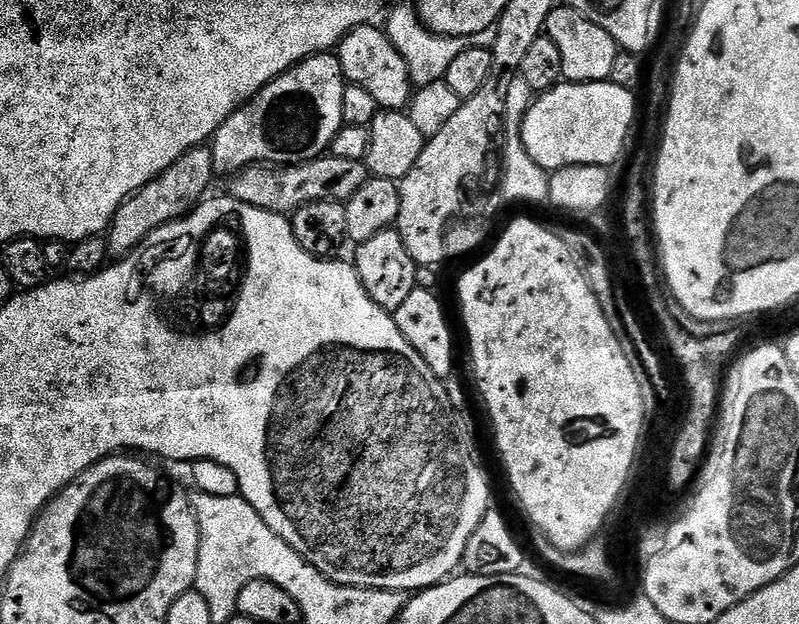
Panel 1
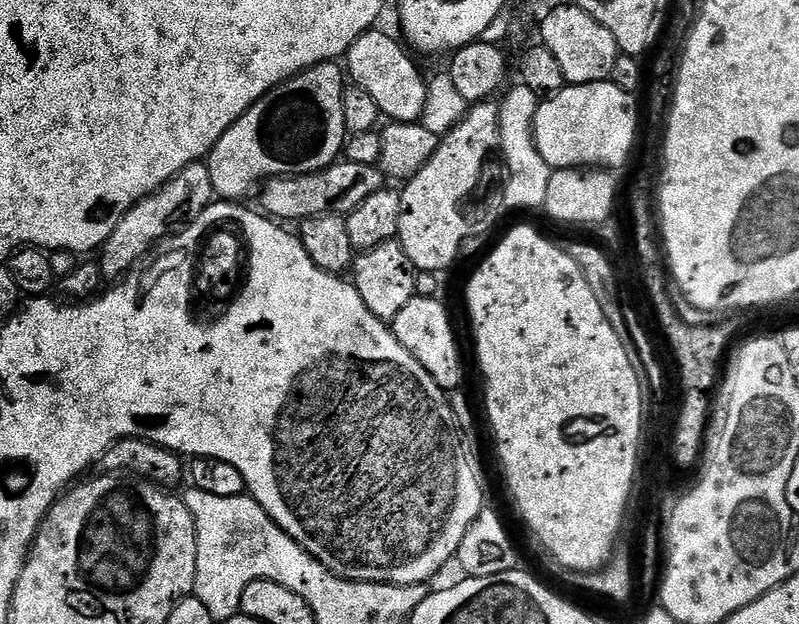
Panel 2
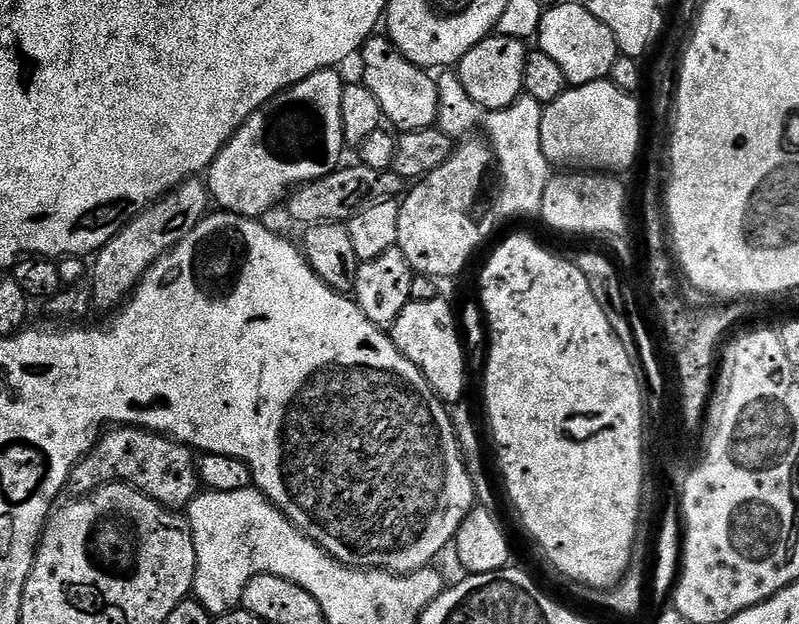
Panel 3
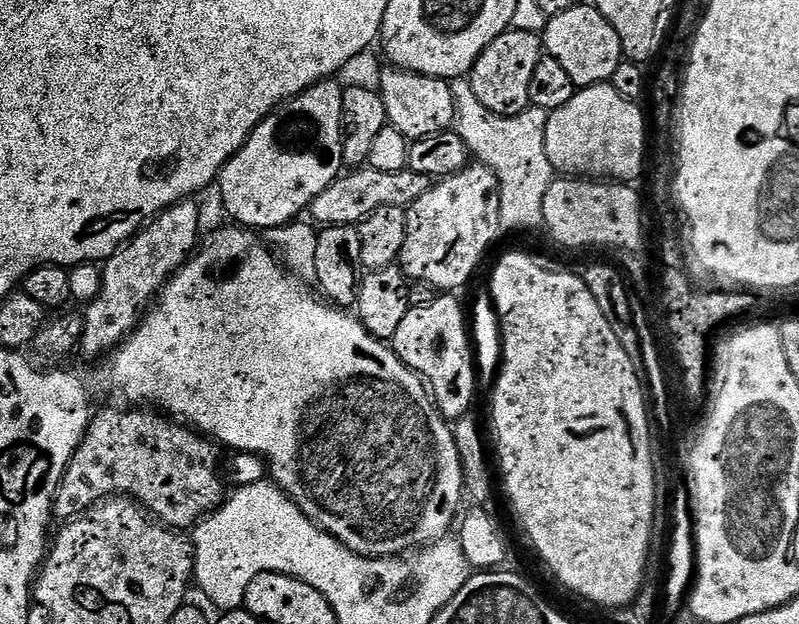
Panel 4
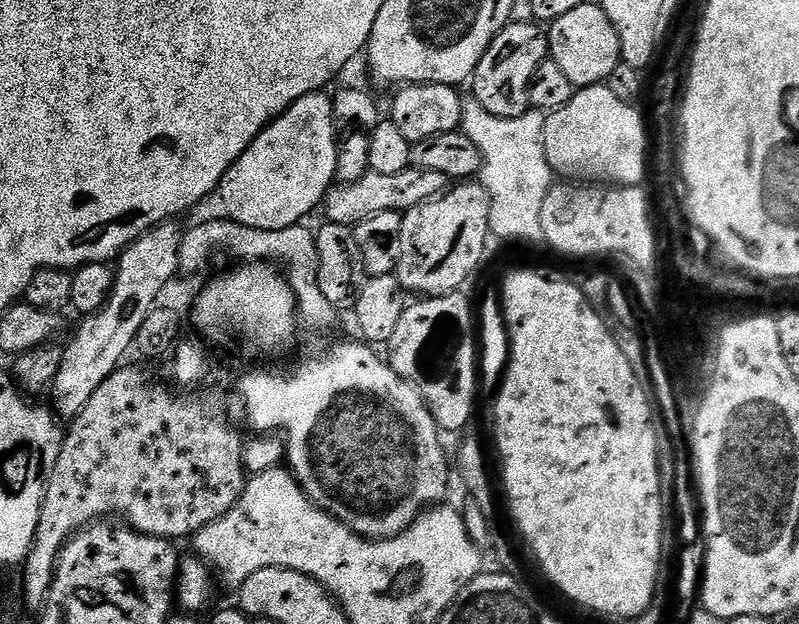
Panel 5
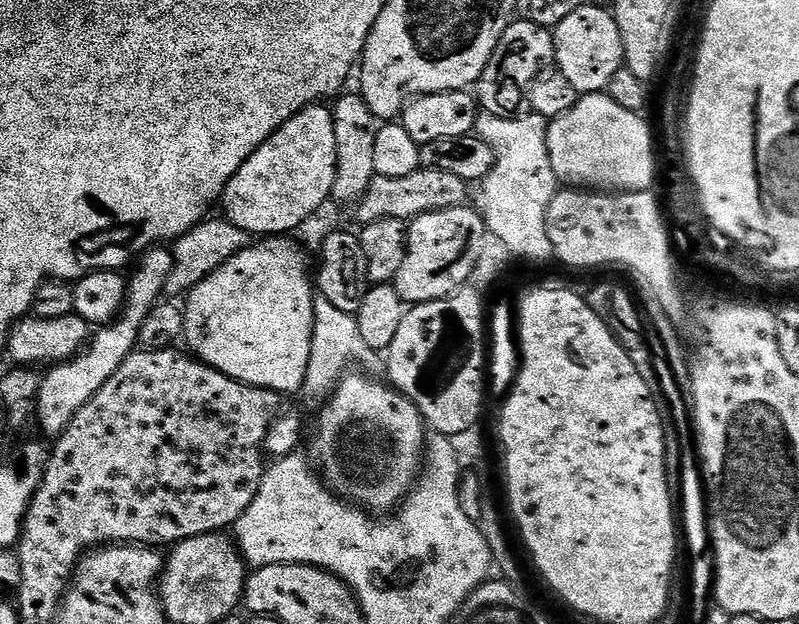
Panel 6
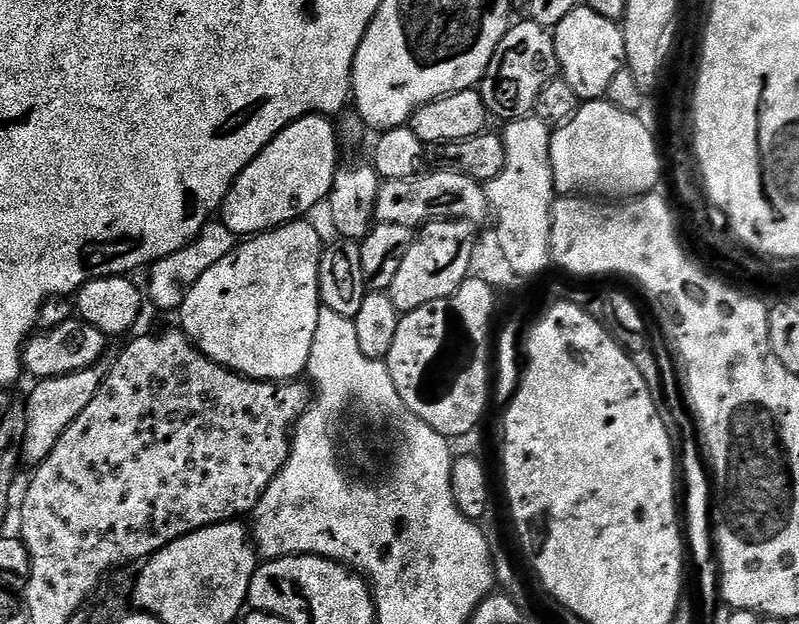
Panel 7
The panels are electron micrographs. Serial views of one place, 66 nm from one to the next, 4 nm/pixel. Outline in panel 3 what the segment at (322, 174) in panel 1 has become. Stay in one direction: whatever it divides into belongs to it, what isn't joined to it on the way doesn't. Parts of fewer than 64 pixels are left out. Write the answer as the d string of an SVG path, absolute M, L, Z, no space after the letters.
M353 162L349 168L341 166L320 180L311 180L308 184L299 185L287 197L286 205L288 204L289 214L300 223L300 226L347 222L370 205L377 204L379 200L399 197L405 188L406 182L397 172L370 170L370 166Z

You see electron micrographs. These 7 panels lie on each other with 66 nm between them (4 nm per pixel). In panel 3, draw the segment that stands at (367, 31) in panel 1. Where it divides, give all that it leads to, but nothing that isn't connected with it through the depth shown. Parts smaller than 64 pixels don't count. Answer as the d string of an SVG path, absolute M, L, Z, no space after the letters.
M376 34L364 43L358 53L358 60L364 63L362 82L378 98L382 114L393 129L400 128L401 133L414 130L426 130L433 127L439 118L439 90L437 77L431 71L419 68L414 62L396 51L387 35Z

